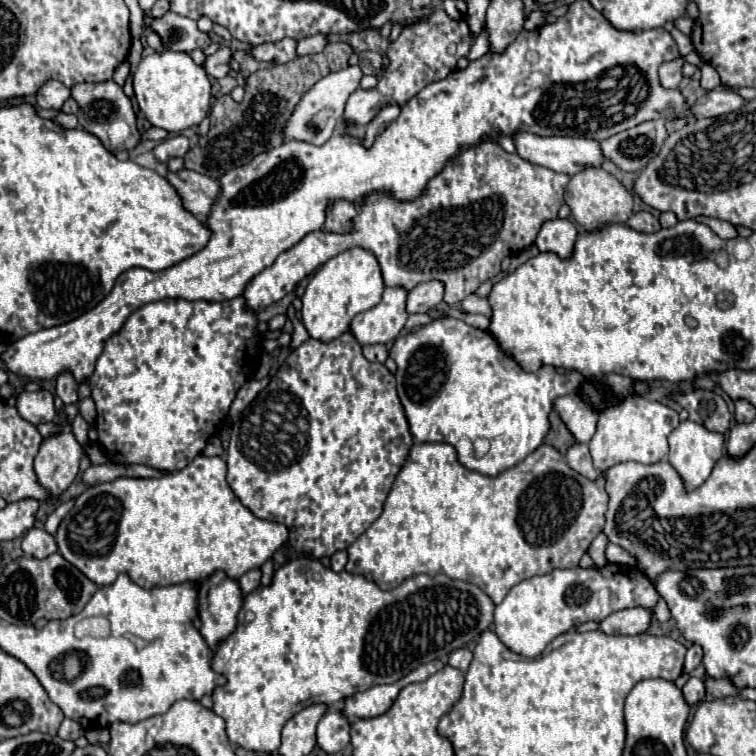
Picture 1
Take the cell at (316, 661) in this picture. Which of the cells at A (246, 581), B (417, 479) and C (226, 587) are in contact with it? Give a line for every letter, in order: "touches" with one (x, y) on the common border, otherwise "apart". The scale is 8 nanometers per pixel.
A: touches (251, 591)
B: touches (423, 573)
C: touches (234, 629)

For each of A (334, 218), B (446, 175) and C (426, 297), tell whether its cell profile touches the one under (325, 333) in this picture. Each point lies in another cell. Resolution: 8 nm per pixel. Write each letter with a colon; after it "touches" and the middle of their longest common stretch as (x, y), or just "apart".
A: apart
B: touches (350, 249)
C: apart

